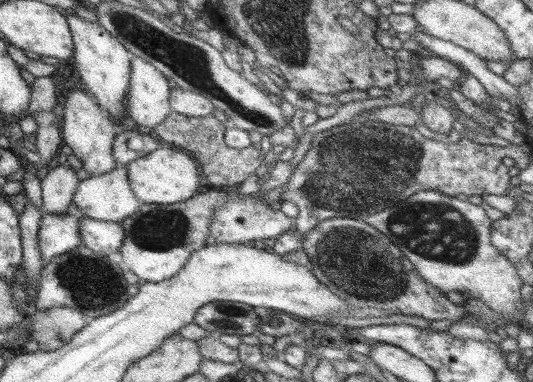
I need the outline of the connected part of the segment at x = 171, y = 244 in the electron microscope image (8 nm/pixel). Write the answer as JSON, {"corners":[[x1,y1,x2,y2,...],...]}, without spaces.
{"corners":[[206,188,180,203,142,204,133,215,120,223,125,238,119,251,128,271,139,277,141,283,161,282,179,273,190,255,206,246,211,216,227,201,230,194,230,190]]}

